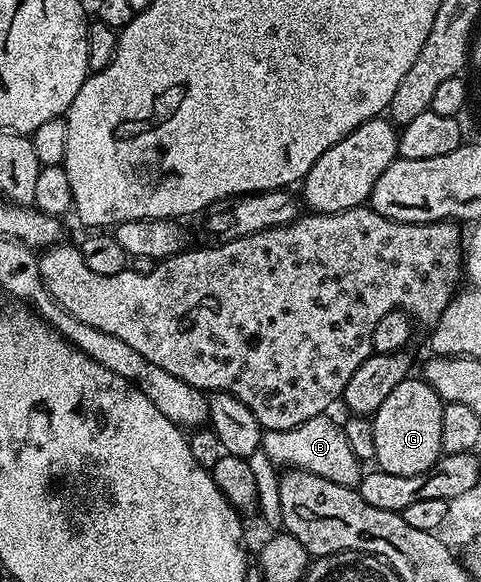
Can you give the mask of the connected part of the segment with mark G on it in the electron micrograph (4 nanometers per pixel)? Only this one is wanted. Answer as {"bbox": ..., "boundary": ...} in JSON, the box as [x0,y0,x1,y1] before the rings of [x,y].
{"bbox":[371,376,443,478],"boundary":[[[408,376],[395,384],[391,396],[379,404],[371,421],[375,432],[375,462],[380,469],[395,476],[413,478],[416,474],[427,474],[442,457],[443,403],[420,377]]]}

